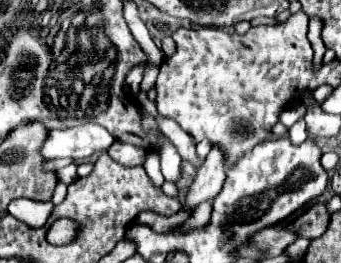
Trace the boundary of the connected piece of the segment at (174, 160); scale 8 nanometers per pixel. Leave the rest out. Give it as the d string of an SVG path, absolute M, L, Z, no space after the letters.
M166 140L166 144L160 148L160 152L162 152L162 154L160 154L162 174L164 174L164 178L166 178L168 182L176 184L176 182L180 180L180 176L182 176L182 170L180 170L182 158L180 158L180 154L176 152L176 148L172 146L170 140Z

